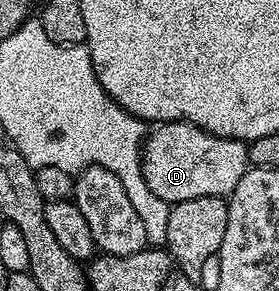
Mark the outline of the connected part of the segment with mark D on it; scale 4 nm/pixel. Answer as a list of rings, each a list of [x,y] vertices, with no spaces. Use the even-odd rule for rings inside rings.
[[[164,122],[156,125],[148,133],[142,147],[145,184],[149,184],[153,196],[161,196],[161,200],[172,204],[181,200],[197,200],[197,196],[227,198],[233,192],[233,188],[237,188],[241,176],[245,176],[249,168],[248,143],[210,134],[200,126],[194,126],[192,122]]]

